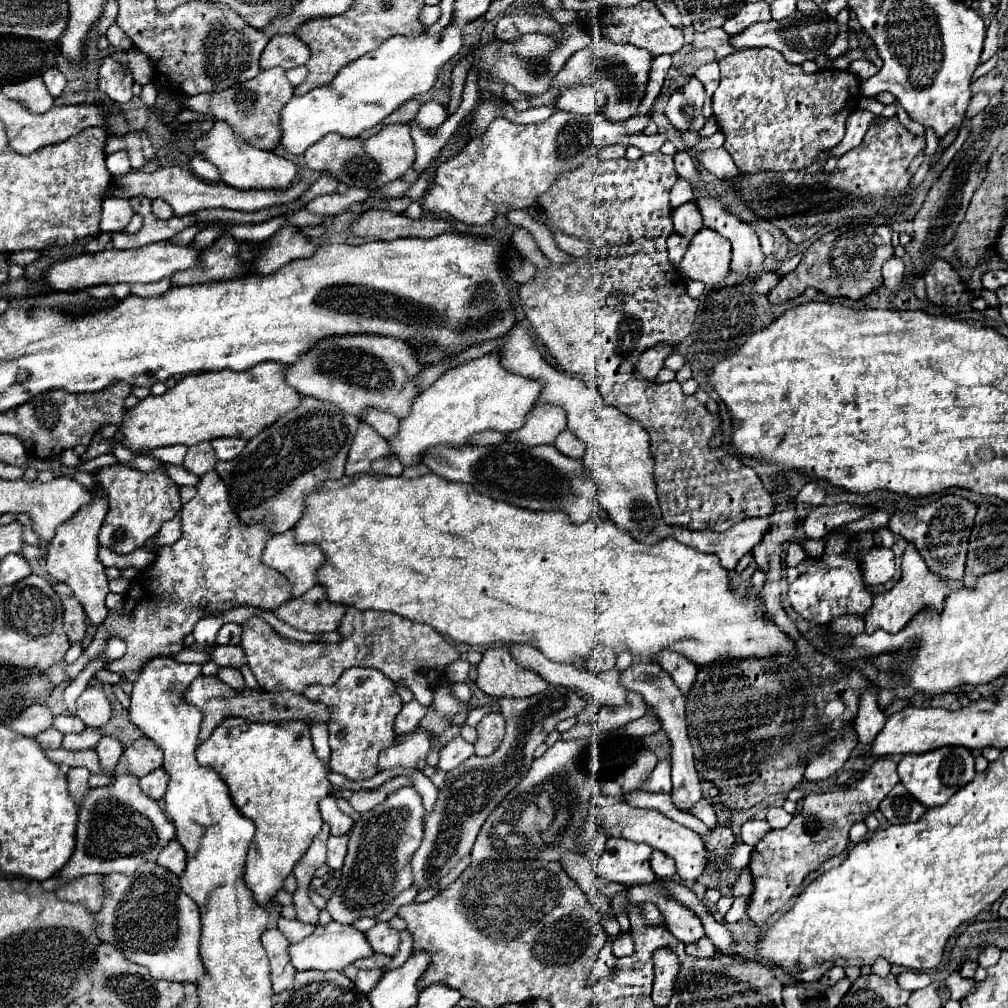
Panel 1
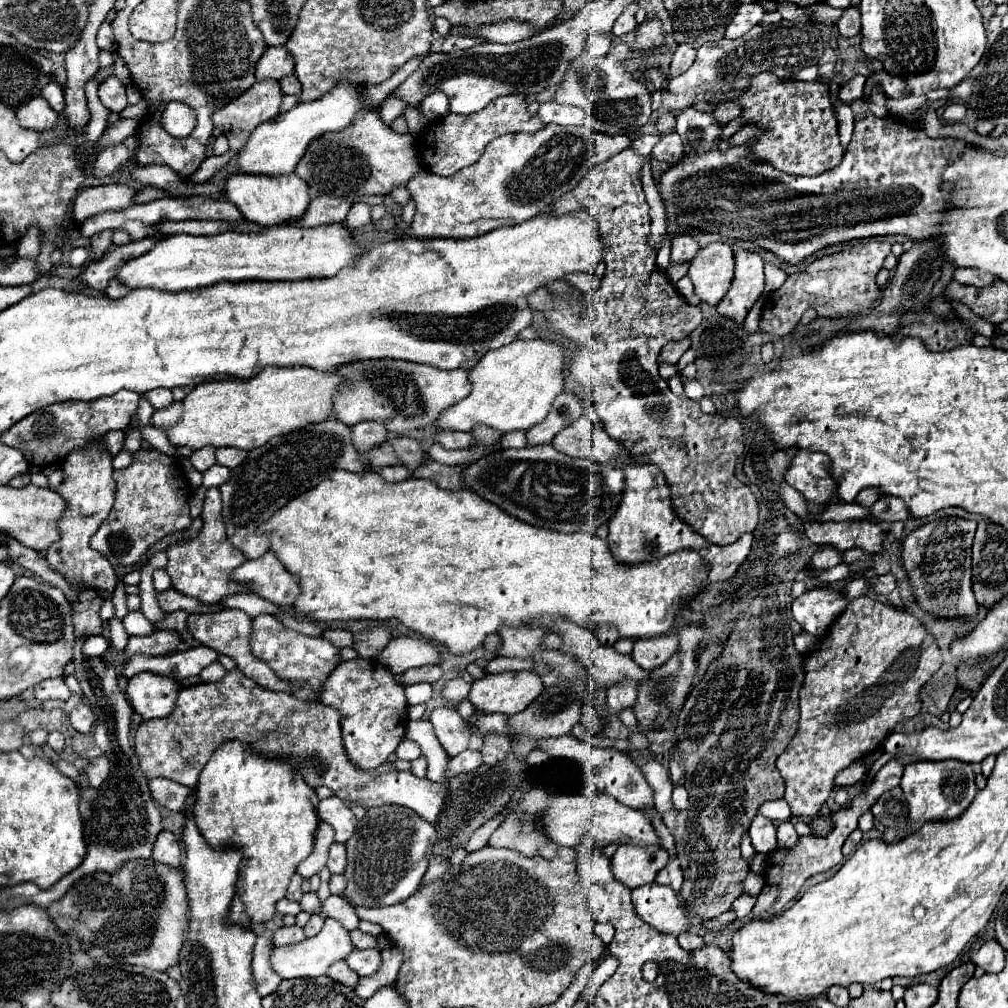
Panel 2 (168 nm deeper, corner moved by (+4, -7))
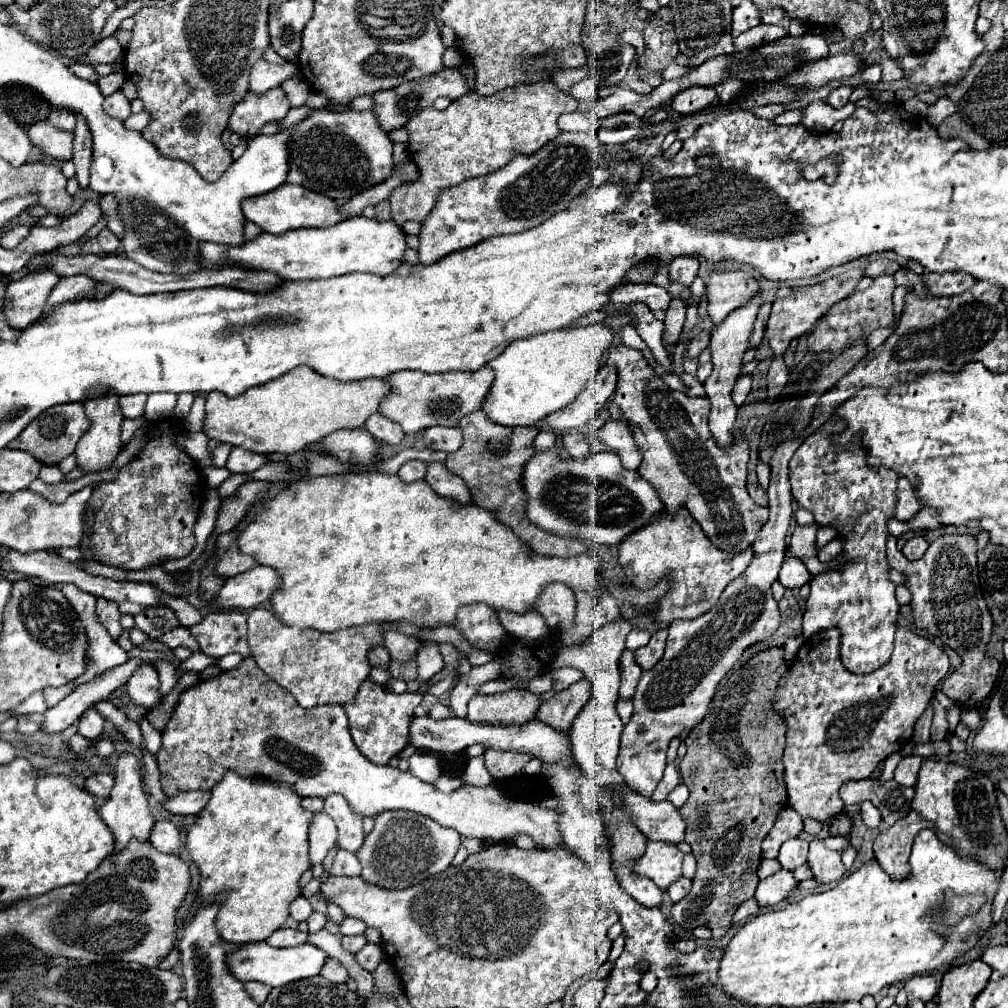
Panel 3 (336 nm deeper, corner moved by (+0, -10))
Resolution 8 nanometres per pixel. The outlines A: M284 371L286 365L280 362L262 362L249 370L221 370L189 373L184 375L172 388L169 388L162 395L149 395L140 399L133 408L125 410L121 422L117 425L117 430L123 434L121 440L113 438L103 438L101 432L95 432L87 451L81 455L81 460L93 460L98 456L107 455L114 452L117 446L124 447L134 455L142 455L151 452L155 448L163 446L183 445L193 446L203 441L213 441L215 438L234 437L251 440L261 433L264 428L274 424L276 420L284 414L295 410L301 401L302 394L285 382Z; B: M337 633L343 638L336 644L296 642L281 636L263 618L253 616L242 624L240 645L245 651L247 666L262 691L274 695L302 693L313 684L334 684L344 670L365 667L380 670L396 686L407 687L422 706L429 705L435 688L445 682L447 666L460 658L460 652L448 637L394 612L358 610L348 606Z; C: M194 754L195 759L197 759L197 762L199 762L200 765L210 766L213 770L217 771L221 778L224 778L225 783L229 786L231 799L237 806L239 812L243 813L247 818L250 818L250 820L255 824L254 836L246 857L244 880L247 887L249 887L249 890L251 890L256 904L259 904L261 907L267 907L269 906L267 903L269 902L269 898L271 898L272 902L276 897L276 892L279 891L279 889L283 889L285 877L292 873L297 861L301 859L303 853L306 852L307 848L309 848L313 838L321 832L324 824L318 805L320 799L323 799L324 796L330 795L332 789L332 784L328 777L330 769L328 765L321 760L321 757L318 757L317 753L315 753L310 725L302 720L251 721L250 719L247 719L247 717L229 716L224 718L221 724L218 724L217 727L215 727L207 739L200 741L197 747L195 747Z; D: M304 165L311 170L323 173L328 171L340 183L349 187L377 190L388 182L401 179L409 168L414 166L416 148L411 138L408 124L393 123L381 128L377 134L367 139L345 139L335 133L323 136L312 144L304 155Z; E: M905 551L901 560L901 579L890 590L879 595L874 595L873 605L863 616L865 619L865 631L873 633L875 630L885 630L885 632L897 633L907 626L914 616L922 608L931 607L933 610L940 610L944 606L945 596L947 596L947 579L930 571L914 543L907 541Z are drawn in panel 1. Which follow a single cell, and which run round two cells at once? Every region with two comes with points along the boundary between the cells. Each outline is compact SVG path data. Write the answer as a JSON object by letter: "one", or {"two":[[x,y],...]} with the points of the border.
{"A":"one","B":"one","C":"one","D":"one","E":"one"}

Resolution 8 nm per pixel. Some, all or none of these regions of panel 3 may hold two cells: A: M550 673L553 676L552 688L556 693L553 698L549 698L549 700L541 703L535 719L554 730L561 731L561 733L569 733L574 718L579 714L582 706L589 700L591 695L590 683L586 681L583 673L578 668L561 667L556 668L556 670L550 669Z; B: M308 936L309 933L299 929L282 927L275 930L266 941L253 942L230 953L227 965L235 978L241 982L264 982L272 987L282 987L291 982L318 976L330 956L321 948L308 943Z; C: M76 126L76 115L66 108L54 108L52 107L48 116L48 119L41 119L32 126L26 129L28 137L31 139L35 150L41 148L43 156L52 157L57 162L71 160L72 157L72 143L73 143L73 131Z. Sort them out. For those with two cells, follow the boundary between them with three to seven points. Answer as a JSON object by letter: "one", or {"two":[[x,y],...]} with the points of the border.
{"A":{"two":[[583,677],[569,685],[556,692]]},"B":{"two":[[265,941],[274,947],[288,947],[307,943]]},"C":{"two":[[48,118],[53,125],[72,133]]}}

